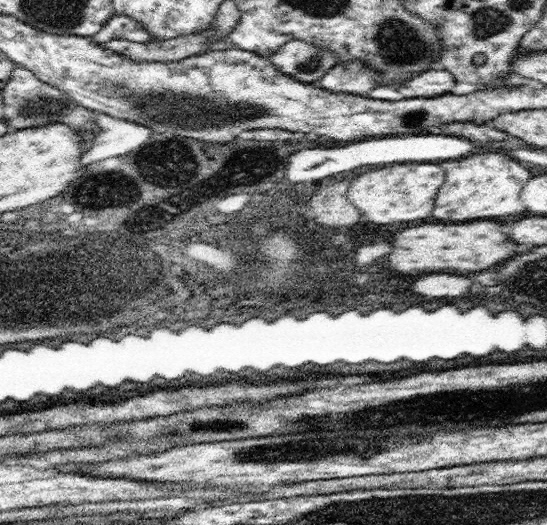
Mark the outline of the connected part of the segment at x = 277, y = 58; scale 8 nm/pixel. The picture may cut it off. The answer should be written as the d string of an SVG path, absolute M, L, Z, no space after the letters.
M298 39L283 44L269 58L276 70L298 82L318 82L336 65L336 54Z

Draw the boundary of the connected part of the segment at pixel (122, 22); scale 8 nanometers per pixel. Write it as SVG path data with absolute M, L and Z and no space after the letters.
M117 13L102 27L102 30L92 36L94 42L102 45L118 38L126 38L132 42L141 43L155 40L144 30L142 24L138 24L136 20L132 20L129 16Z

